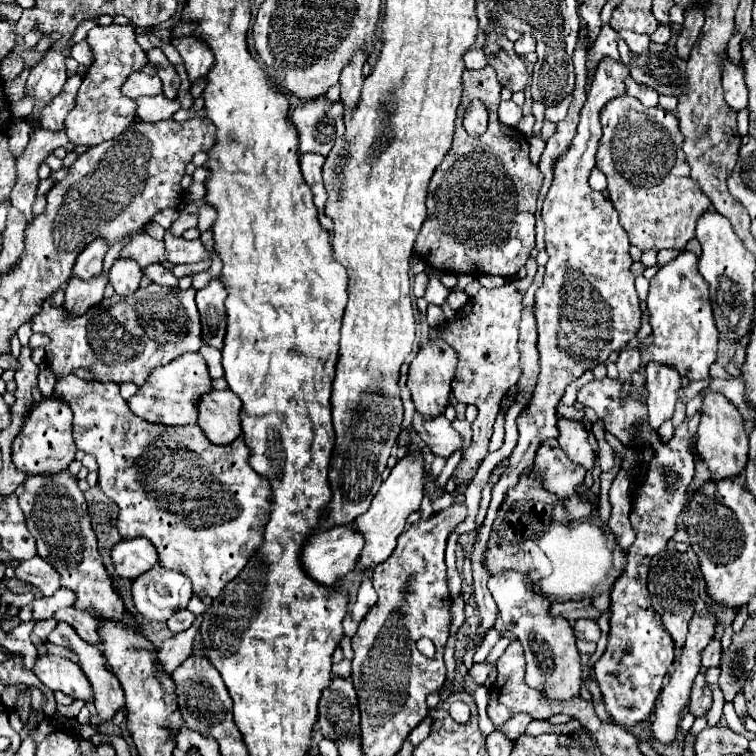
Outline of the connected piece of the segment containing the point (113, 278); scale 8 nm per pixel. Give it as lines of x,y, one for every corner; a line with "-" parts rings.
116,259
116,263
112,265
110,273
108,273
110,285
114,287
114,293
120,297
128,297
132,295
142,279
142,271
140,265
134,263
132,259

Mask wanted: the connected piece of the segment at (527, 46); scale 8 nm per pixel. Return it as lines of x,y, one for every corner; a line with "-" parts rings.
522,35
522,37
514,43
514,51
516,51
518,57
524,57
526,53
530,53
530,51
534,51
534,49
536,49
536,41
534,41
532,35

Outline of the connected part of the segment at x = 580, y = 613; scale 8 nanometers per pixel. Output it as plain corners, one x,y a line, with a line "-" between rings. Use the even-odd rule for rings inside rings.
566,601
566,603
552,603
550,609
552,615
564,617
568,621
576,621
576,619
598,619
602,613
592,607
590,601

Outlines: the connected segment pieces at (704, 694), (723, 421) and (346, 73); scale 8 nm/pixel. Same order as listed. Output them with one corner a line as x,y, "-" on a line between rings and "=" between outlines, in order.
700,673
694,679
694,687
692,687
692,693
690,693
690,703
688,703
686,709
694,717
704,717
708,713
710,705
712,705
712,693
710,693
710,687
704,683
704,675
=
710,387
702,389
702,407
700,407
700,425
698,425
698,441
696,455
706,461
712,471
712,479
724,479
740,475
742,467
748,461
748,435
744,433
744,421
738,409
722,395
712,391
=
358,49
354,51
354,59
352,63
348,63
344,69
342,69
342,75
340,75
340,83
342,83
342,93
340,93
340,101
344,103
344,109
350,111
358,97
360,97
360,87
362,87
362,65
366,63
366,51

